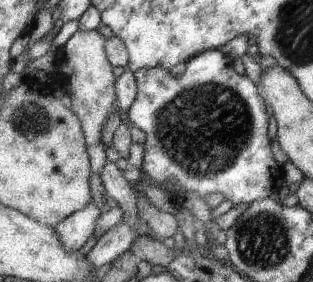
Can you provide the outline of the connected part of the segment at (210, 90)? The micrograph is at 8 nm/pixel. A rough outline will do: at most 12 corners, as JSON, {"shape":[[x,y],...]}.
{"shape":[[210,49],[135,73],[145,184],[234,207],[286,184],[268,104]]}

